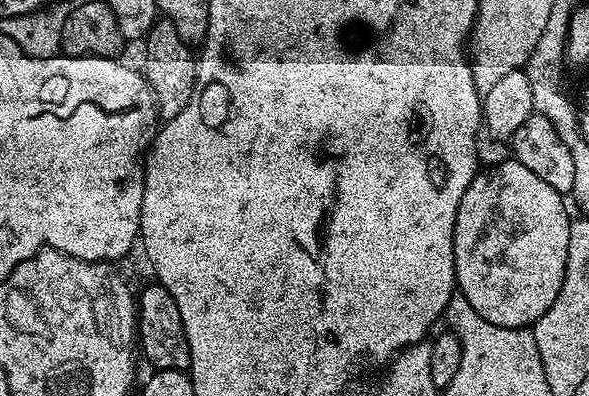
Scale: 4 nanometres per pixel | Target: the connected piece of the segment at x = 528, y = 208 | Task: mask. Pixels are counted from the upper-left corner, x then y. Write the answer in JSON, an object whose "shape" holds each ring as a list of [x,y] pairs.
{"shape":[[[508,158],[489,170],[482,169],[476,174],[469,188],[465,190],[461,203],[458,205],[457,220],[454,221],[454,268],[456,287],[458,291],[469,300],[470,306],[482,319],[496,324],[497,327],[517,327],[524,329],[534,325],[534,322],[552,306],[553,300],[560,294],[560,286],[564,280],[564,272],[567,267],[569,248],[569,228],[571,227],[571,214],[567,212],[564,204],[564,195],[557,192],[555,188],[545,183],[545,180],[538,179],[533,172],[525,165],[514,158]]]}

